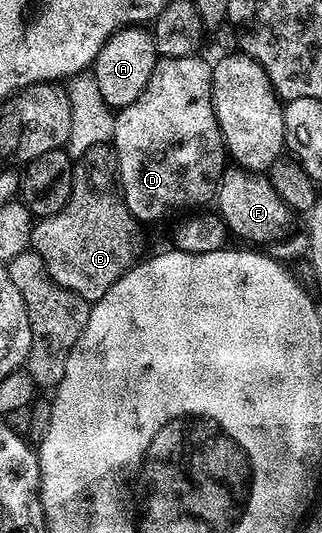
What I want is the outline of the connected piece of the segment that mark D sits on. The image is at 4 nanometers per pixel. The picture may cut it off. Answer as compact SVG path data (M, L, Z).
M199 54L161 58L146 89L130 105L115 112L112 143L116 153L118 182L130 213L141 224L156 223L179 207L200 209L216 197L220 176L226 170L226 148L212 108L212 68Z

